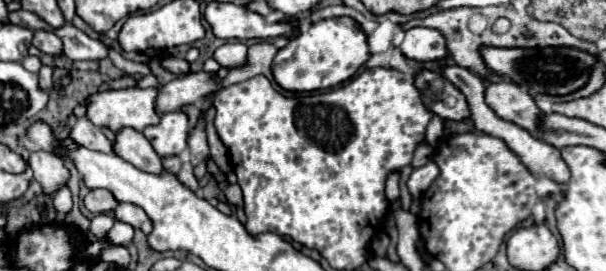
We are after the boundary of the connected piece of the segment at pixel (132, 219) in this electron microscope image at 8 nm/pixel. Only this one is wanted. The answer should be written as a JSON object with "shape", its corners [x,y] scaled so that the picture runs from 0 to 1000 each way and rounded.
{"shape":[[[196,749],[196,764],[190,771],[190,808],[213,823],[223,845],[233,845],[239,867],[246,867],[246,852],[252,852],[249,808],[239,793],[239,779],[233,779],[233,764],[226,764],[219,749]]]}

